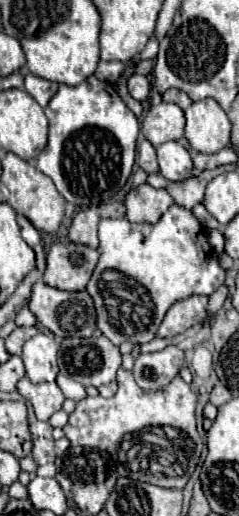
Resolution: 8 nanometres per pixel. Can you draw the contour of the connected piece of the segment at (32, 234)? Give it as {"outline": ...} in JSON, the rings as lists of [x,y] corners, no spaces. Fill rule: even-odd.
{"outline":[[[18,215],[18,225],[20,225],[20,229],[22,229],[22,239],[24,239],[30,247],[34,247],[34,245],[40,243],[40,233],[38,233],[38,229],[36,229],[24,215]]]}

